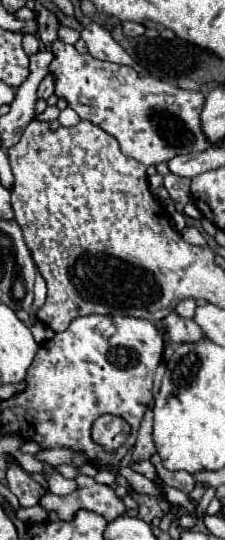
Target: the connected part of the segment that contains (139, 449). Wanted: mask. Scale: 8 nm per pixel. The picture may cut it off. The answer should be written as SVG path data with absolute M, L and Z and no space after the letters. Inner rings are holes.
M147 409L145 411L145 417L141 421L141 429L139 429L139 435L137 435L137 443L133 447L133 459L135 461L139 461L139 459L151 459L157 453L151 433L153 433L153 411Z

